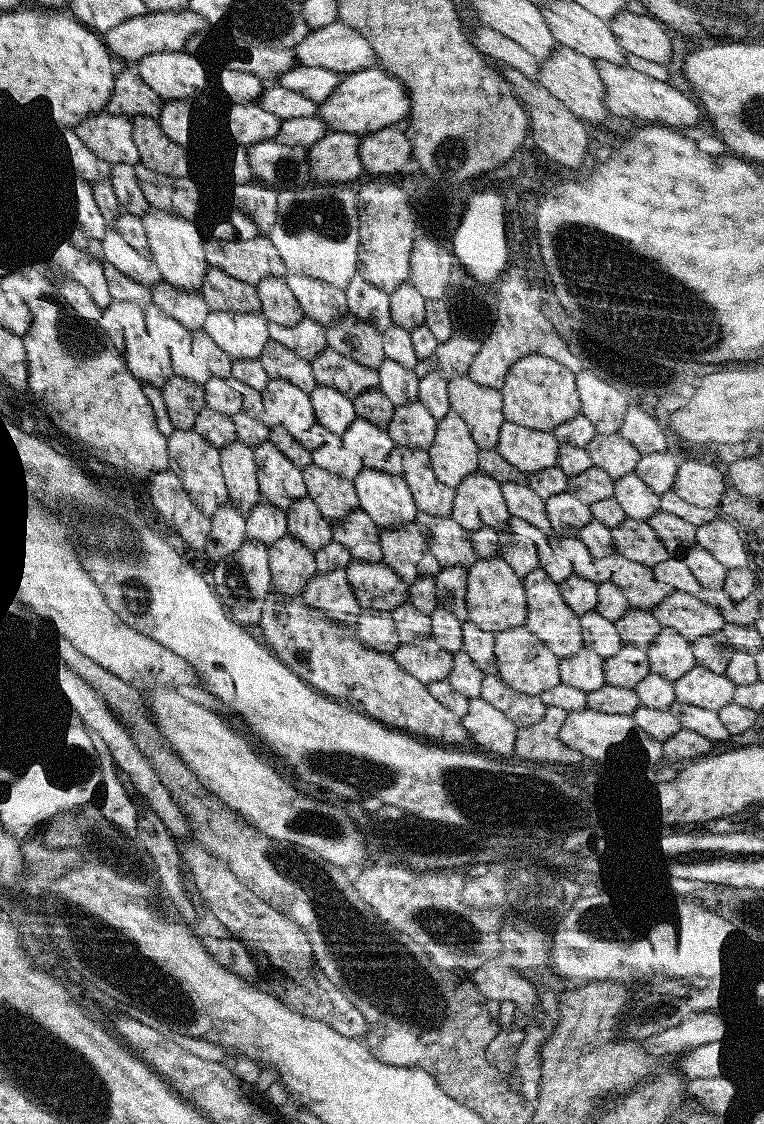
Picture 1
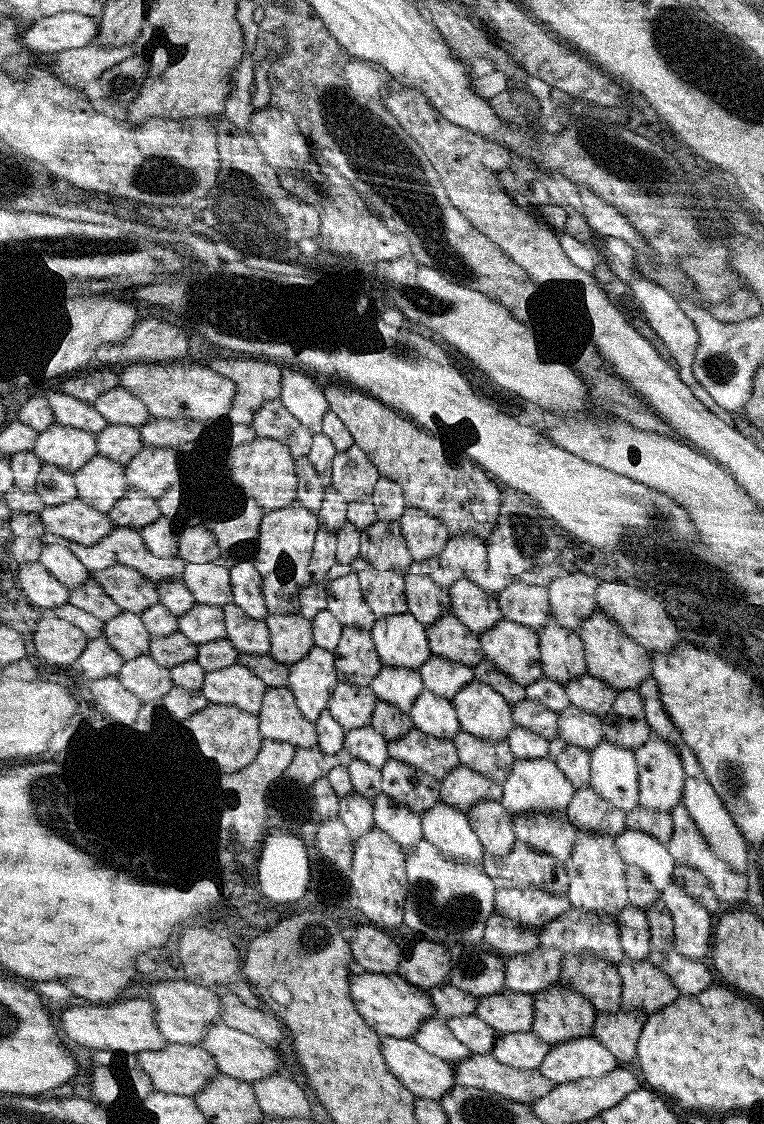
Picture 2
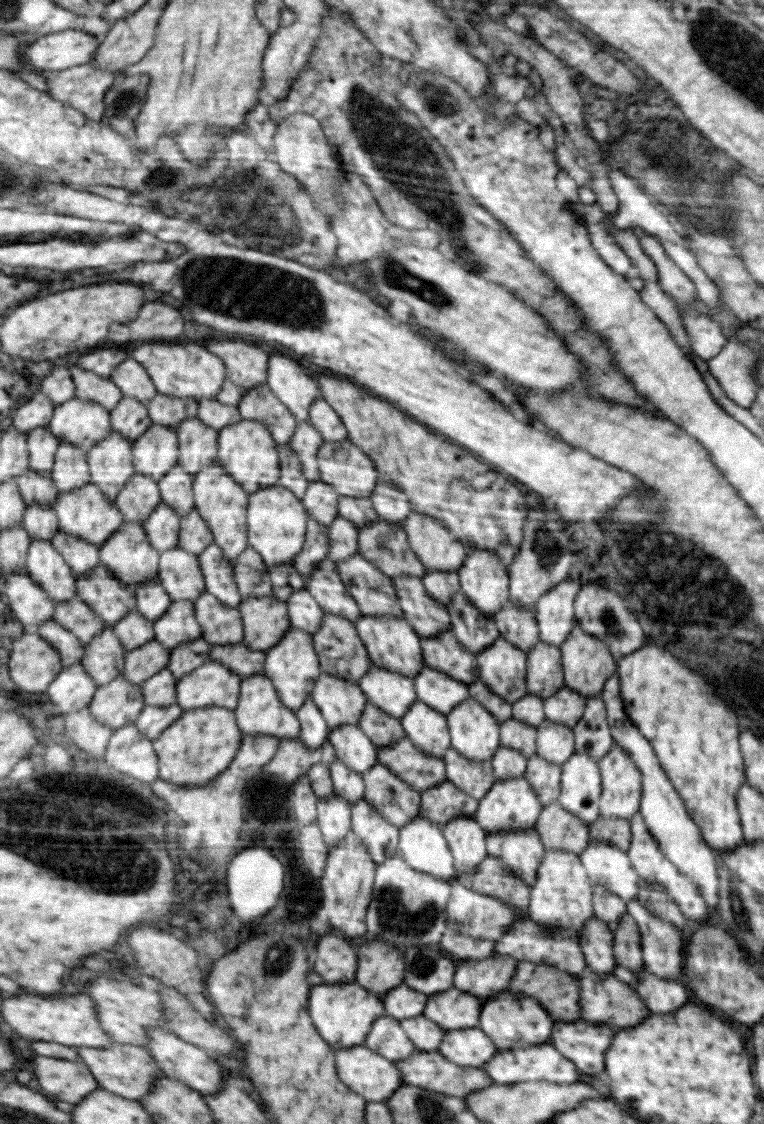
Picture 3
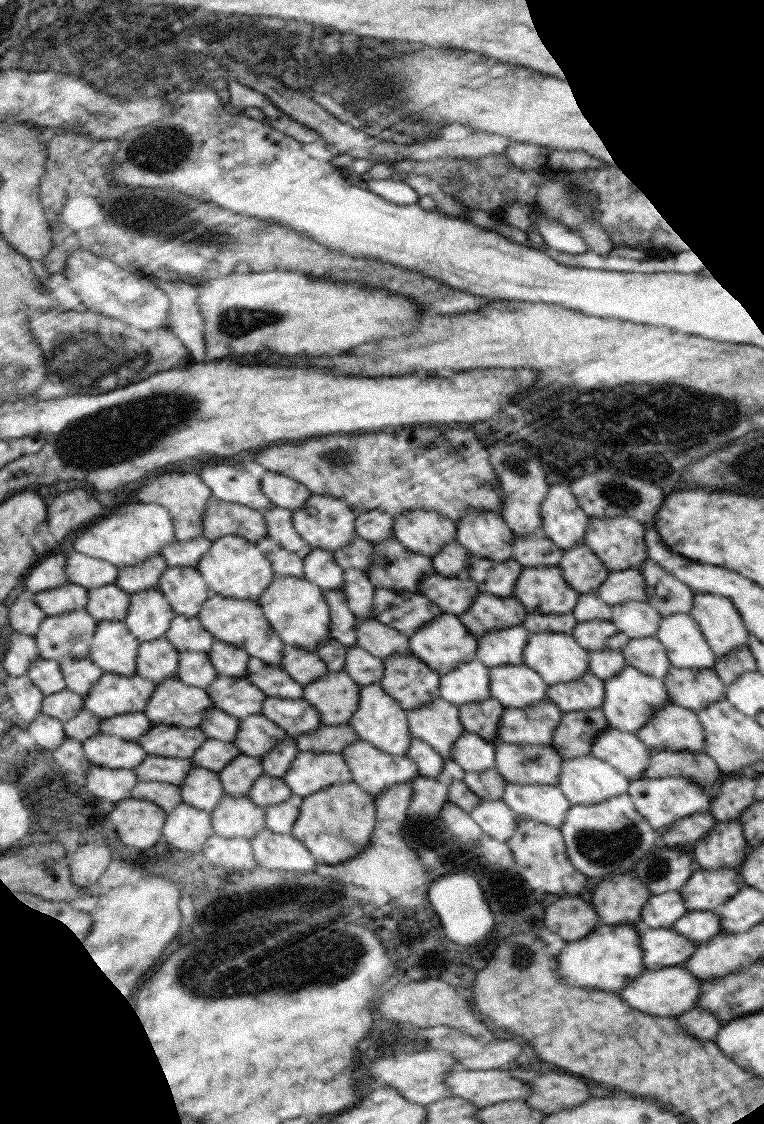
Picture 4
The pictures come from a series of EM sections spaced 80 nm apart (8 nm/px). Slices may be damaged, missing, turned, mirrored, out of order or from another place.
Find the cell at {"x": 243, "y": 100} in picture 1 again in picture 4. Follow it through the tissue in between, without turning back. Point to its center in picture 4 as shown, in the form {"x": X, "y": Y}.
{"x": 747, "y": 908}

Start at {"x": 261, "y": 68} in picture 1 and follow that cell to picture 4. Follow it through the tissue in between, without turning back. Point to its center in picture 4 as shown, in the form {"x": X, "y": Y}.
{"x": 725, "y": 953}

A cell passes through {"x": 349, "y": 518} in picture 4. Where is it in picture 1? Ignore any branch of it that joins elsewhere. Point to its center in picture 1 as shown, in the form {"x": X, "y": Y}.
{"x": 425, "y": 660}

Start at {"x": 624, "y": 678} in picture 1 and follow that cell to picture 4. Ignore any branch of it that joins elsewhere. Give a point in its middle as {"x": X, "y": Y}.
{"x": 149, "y": 614}

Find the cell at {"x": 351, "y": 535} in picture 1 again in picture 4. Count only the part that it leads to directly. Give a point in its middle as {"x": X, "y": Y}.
{"x": 456, "y": 595}

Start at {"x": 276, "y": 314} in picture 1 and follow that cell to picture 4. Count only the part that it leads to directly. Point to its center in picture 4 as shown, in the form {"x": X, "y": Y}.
{"x": 627, "y": 752}

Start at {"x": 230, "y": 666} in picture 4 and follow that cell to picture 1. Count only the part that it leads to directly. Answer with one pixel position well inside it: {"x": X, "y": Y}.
{"x": 579, "y": 593}

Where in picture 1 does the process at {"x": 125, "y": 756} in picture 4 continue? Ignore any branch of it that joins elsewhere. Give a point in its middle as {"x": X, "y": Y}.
{"x": 706, "y": 573}

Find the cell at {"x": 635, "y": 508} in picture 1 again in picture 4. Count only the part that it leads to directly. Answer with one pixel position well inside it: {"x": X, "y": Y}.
{"x": 204, "y": 788}

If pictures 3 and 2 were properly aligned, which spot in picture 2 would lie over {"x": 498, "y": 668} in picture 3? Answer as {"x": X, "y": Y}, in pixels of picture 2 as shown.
{"x": 506, "y": 657}

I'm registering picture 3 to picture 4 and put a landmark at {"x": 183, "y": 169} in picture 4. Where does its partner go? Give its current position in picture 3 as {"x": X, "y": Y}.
{"x": 445, "y": 128}

